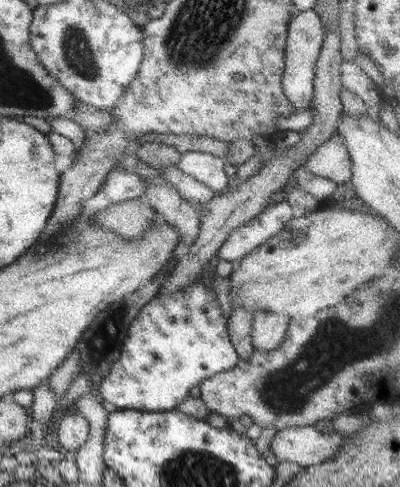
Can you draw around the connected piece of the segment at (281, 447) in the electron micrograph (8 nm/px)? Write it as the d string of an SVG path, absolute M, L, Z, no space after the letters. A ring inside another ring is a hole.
M315 425L298 426L277 431L269 447L280 462L323 466L348 439L336 431L324 434Z

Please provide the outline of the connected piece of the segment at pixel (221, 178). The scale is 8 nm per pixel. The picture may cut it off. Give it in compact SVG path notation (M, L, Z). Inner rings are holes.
M198 151L181 154L177 167L184 174L192 176L219 193L228 188L229 178L224 172L225 164L225 159Z

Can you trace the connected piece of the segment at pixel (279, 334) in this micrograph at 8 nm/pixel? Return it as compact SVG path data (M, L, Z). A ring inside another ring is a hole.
M258 309L253 314L251 335L254 339L254 349L275 351L279 342L286 336L289 318L282 313Z

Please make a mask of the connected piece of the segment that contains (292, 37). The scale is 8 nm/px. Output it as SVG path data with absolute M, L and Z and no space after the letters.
M313 11L296 12L288 26L288 39L285 45L285 70L282 86L286 96L295 106L295 112L311 106L314 92L315 64L323 46L324 27L320 16Z

